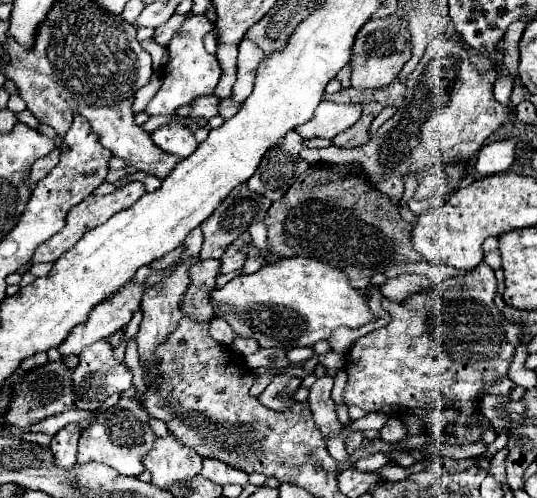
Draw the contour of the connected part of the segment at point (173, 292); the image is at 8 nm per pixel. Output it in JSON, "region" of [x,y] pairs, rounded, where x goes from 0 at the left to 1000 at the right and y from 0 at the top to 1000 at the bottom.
{"region":[[[361,516],[358,524],[343,524],[343,532],[331,532],[320,548],[320,556],[313,556],[313,564],[305,564],[305,580],[276,580],[276,588],[268,588],[268,604],[264,604],[264,629],[268,641],[261,649],[261,665],[253,673],[253,689],[257,689],[257,709],[268,721],[287,721],[287,701],[294,689],[309,685],[309,673],[328,657],[331,641],[339,637],[335,624],[335,604],[339,592],[350,580],[350,532],[361,532],[369,524],[369,516]]]}

